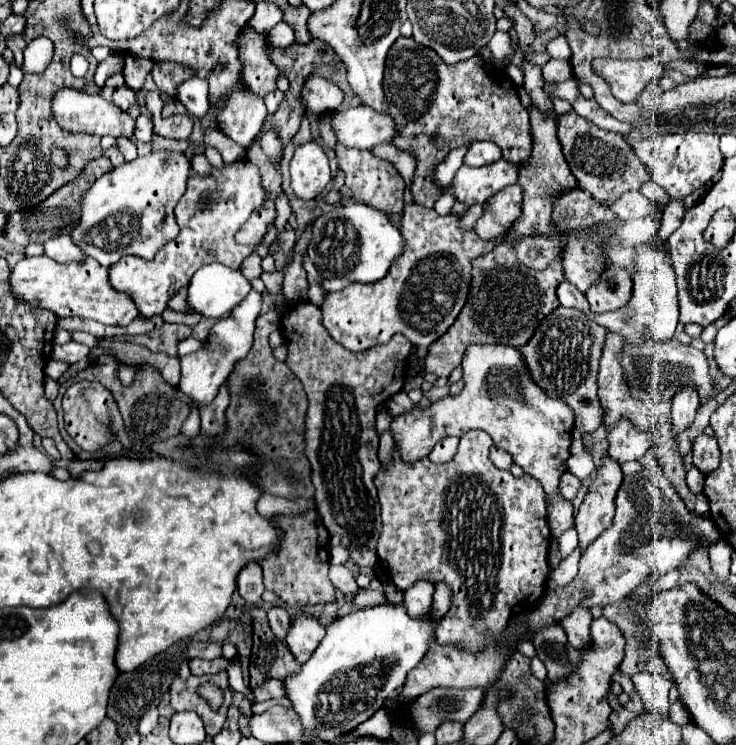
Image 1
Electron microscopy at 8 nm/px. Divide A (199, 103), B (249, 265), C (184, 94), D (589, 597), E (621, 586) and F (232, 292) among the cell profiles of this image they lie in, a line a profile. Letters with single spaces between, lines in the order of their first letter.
A C
B
D E
F

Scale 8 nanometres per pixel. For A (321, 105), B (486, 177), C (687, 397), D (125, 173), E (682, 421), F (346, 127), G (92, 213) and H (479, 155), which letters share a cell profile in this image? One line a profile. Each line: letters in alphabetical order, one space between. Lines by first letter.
A
B
C E
D G
F
H

